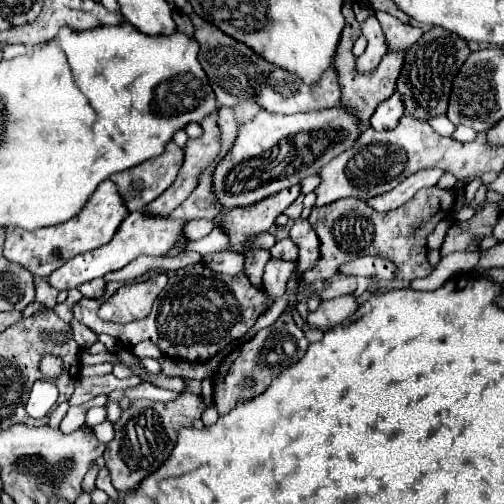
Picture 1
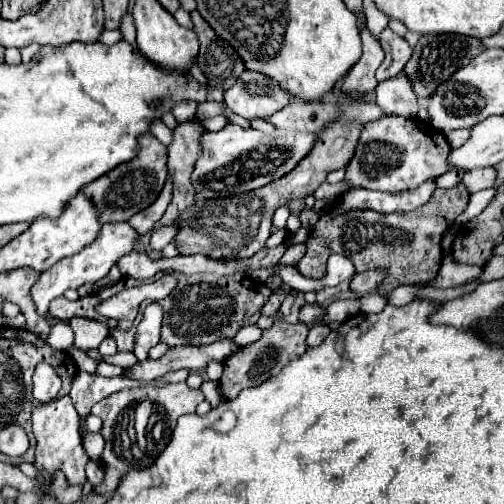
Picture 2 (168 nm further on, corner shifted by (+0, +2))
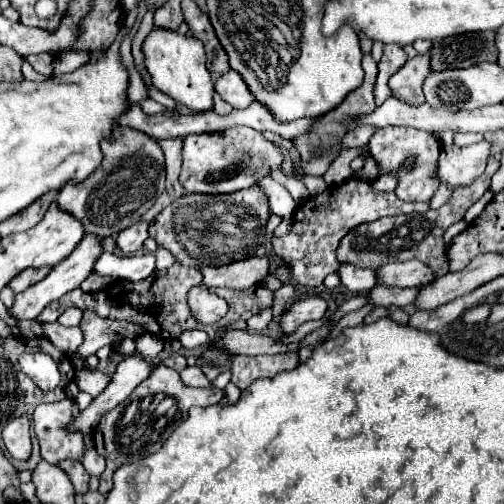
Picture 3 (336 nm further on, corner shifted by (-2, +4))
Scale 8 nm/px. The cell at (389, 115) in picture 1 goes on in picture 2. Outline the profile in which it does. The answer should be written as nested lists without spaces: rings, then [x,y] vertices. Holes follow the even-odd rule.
[[[404,71],[398,77],[378,83],[374,97],[386,115],[402,115],[412,119],[418,115],[418,97]]]

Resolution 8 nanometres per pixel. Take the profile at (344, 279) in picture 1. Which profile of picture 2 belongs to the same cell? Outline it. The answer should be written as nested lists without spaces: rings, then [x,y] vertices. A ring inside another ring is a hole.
[[[374,269],[368,273],[358,273],[350,281],[350,289],[356,291],[358,295],[374,293],[380,287],[380,281],[384,281],[384,269]]]

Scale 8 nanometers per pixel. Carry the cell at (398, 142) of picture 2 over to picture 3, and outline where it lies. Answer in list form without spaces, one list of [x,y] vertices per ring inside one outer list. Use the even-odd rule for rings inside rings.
[[[382,127],[376,129],[370,137],[368,151],[374,157],[376,165],[384,175],[394,175],[398,179],[395,193],[402,201],[430,201],[430,197],[438,189],[438,175],[434,173],[438,169],[438,155],[440,155],[440,141],[424,130],[410,127]],[[412,161],[412,169],[403,170],[402,165]]]

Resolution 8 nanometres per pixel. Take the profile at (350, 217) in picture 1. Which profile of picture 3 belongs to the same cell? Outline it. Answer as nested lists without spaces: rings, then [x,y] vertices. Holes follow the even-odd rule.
[[[490,157],[488,159],[488,167],[486,171],[474,179],[470,185],[466,187],[456,187],[456,191],[452,193],[450,201],[446,205],[442,205],[440,209],[430,209],[422,215],[414,213],[414,215],[394,215],[394,217],[382,217],[376,219],[372,223],[362,223],[360,227],[356,227],[354,231],[350,231],[338,247],[338,261],[346,261],[346,263],[354,263],[358,267],[368,267],[368,269],[376,269],[382,263],[392,263],[392,261],[410,261],[410,259],[418,259],[422,263],[426,263],[434,277],[442,277],[448,273],[448,261],[444,259],[444,241],[442,235],[444,231],[452,225],[458,223],[460,219],[464,219],[464,213],[468,211],[468,207],[472,207],[490,187],[490,177],[500,169],[500,161]]]

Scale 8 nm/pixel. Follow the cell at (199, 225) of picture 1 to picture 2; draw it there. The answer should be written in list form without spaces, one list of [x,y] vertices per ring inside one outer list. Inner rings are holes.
[[[156,223],[154,231],[152,231],[152,237],[150,237],[150,247],[156,249],[156,251],[160,251],[164,245],[168,245],[172,241],[172,237],[176,235],[176,231],[178,231],[178,227],[174,227],[174,225],[164,227],[164,225]]]

